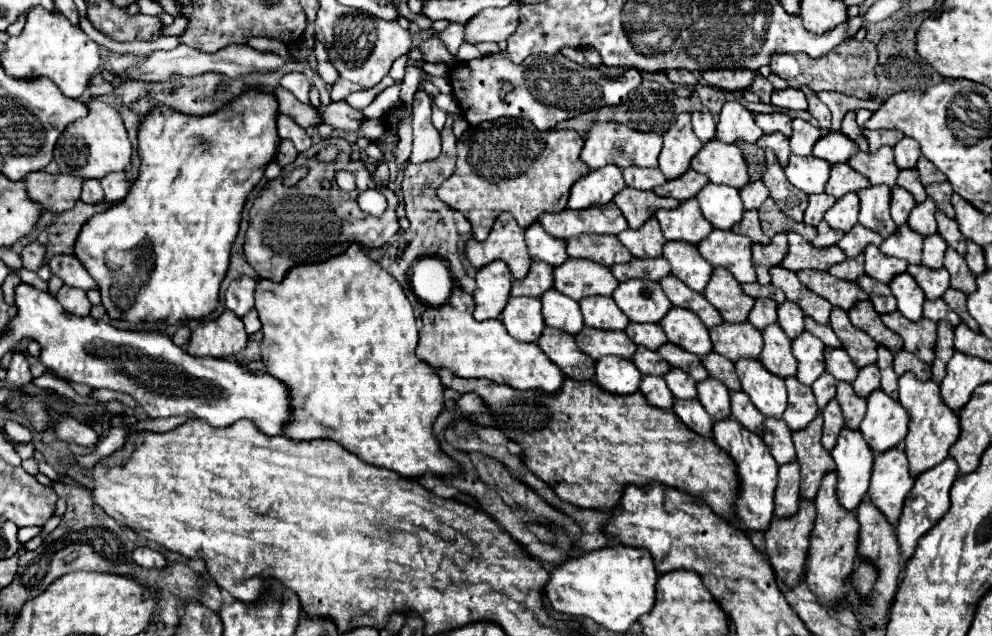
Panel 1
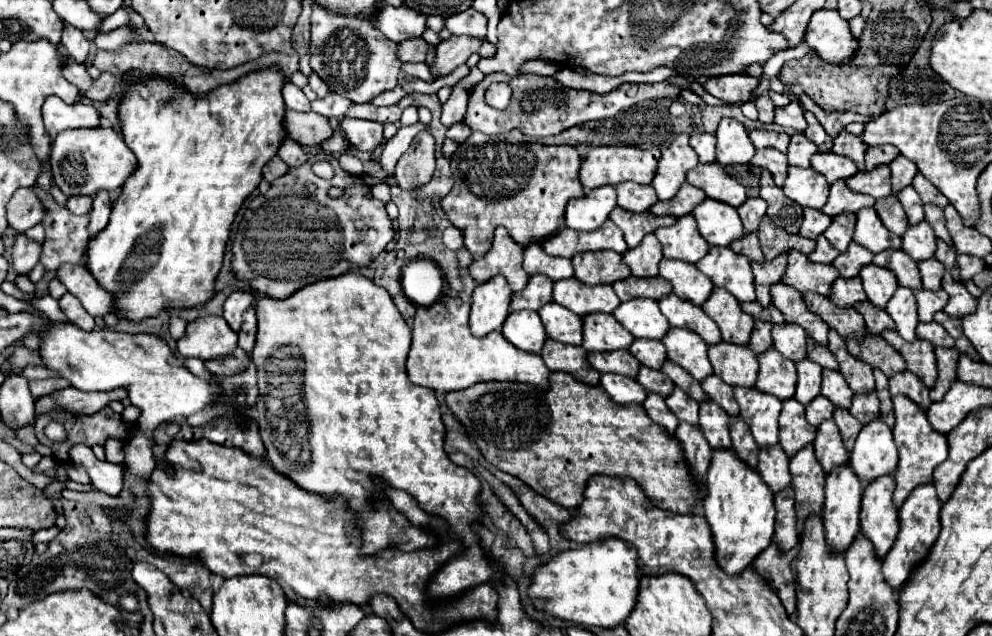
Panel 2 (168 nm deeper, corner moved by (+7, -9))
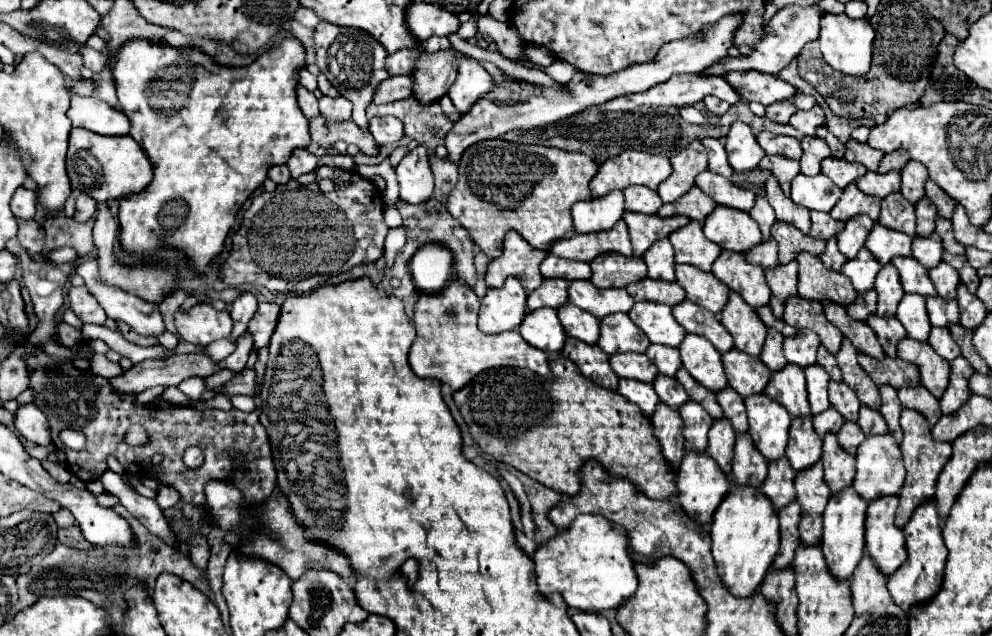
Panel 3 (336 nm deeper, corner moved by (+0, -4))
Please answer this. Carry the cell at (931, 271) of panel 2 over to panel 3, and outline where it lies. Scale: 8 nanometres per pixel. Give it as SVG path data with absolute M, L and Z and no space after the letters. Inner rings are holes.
M942 261L938 267L930 269L930 279L932 279L940 297L944 297L944 299L956 297L956 285L960 283L960 277L956 275L954 267L950 267L948 263Z

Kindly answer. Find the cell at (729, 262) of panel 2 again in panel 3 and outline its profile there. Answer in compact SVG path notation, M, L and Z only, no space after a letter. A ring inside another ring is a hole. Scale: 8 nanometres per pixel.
M722 251L712 265L712 273L724 281L730 291L742 295L742 299L752 307L766 305L770 299L770 287L764 279L764 269L748 263L742 253Z

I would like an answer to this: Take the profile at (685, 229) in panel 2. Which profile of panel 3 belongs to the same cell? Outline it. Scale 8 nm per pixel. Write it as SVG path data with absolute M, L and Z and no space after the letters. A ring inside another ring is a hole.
M694 219L686 227L672 231L668 239L676 251L676 263L690 263L702 271L710 271L710 265L722 251L716 243L706 239L702 223Z

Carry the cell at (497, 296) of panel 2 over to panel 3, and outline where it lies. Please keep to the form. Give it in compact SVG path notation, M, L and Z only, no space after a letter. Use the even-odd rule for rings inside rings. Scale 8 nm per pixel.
M508 277L498 289L488 289L482 297L478 329L484 333L502 333L522 323L526 315L526 291L516 277Z

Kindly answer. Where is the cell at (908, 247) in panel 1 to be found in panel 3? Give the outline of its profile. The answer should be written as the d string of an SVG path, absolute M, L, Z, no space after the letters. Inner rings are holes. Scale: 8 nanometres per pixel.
M894 257L890 263L900 271L900 281L906 293L918 293L924 297L936 295L928 269L924 269L914 257Z

